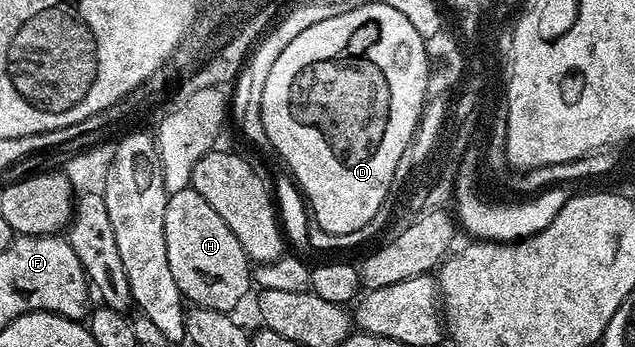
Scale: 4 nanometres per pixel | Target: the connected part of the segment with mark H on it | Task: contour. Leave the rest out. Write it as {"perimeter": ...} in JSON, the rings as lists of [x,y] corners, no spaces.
{"perimeter":[[[190,185],[167,196],[165,205],[165,253],[169,253],[169,269],[173,272],[173,281],[181,289],[184,300],[196,307],[208,307],[214,311],[234,312],[234,307],[253,287],[253,263],[247,258],[245,249],[234,235],[225,220],[217,215],[200,193]]]}

